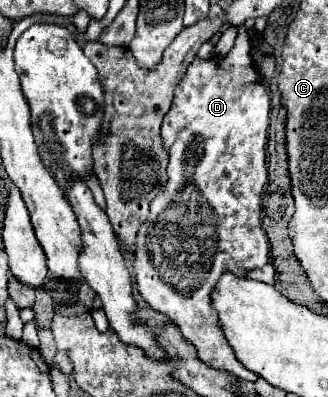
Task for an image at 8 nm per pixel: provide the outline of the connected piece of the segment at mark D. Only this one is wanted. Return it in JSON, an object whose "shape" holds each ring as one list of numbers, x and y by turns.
{"shape":[[242,24,227,57,209,61,195,59,175,89,173,105,167,111,161,127,161,137,169,151,169,181,151,201,151,211,139,229,137,251,133,255,137,289,149,307,169,317,169,321,181,331,183,339,197,349,197,357,205,365,227,371,243,381,255,381,257,375,235,359,227,341,223,339,215,311,211,309,211,289,225,271,245,277,249,269,261,267,269,259,269,239,261,227,261,195,267,185,267,129,269,93,253,67,251,37]]}

